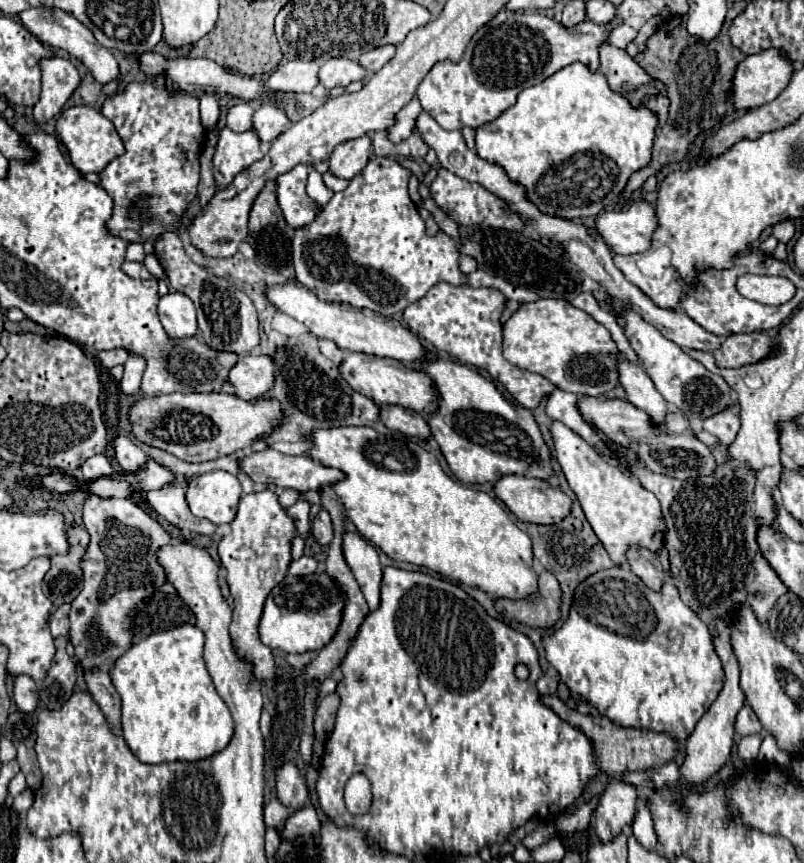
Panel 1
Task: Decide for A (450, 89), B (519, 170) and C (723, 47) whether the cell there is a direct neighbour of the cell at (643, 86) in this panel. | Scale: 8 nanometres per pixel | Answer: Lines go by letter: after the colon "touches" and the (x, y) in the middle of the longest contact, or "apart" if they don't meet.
A: touches (599, 53)
B: touches (619, 93)
C: touches (643, 69)

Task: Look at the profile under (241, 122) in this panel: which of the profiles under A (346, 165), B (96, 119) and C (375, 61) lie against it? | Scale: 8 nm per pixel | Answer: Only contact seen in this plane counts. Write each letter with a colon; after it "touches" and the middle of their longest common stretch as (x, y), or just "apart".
A: apart
B: apart
C: apart

